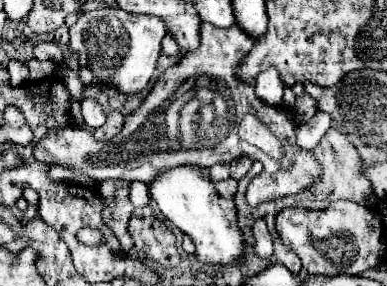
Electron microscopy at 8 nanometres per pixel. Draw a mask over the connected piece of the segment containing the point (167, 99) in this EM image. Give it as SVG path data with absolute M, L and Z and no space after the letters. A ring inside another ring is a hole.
M210 24L200 26L200 36L202 40L198 50L192 50L192 56L186 52L174 68L168 68L158 78L144 104L140 104L140 108L128 116L122 132L116 138L110 142L98 142L88 130L70 126L70 130L58 134L58 140L52 134L50 138L44 138L42 146L36 146L34 158L40 162L78 168L98 182L120 178L150 184L162 174L162 170L176 166L190 164L210 168L214 164L232 162L238 156L256 156L264 164L264 172L248 184L246 202L250 208L270 202L270 198L278 198L282 192L296 194L298 190L314 184L320 178L320 166L312 152L298 150L294 126L286 118L284 108L266 106L256 98L250 84L238 80L236 70L242 58L246 58L246 54L252 50L254 38L250 38L238 26L216 28ZM244 114L254 114L274 132L276 138L280 138L286 152L284 160L272 160L262 150L238 138L238 124Z

